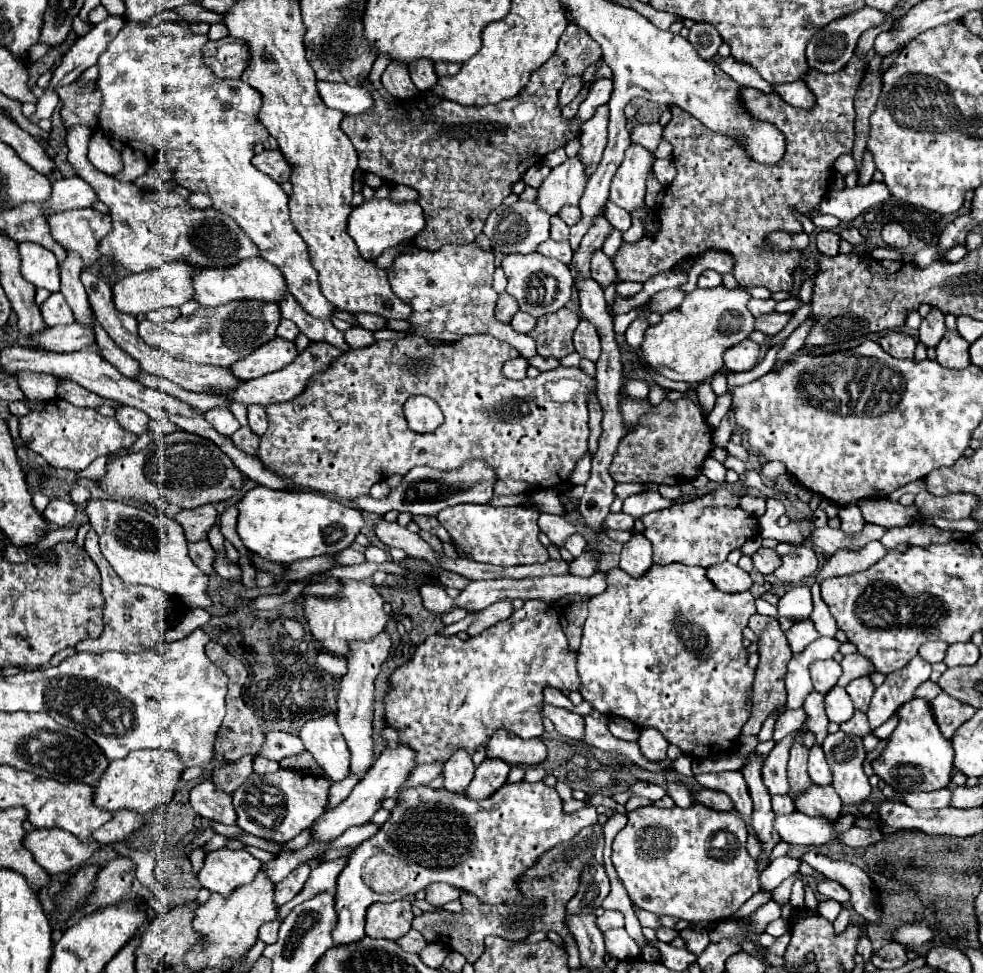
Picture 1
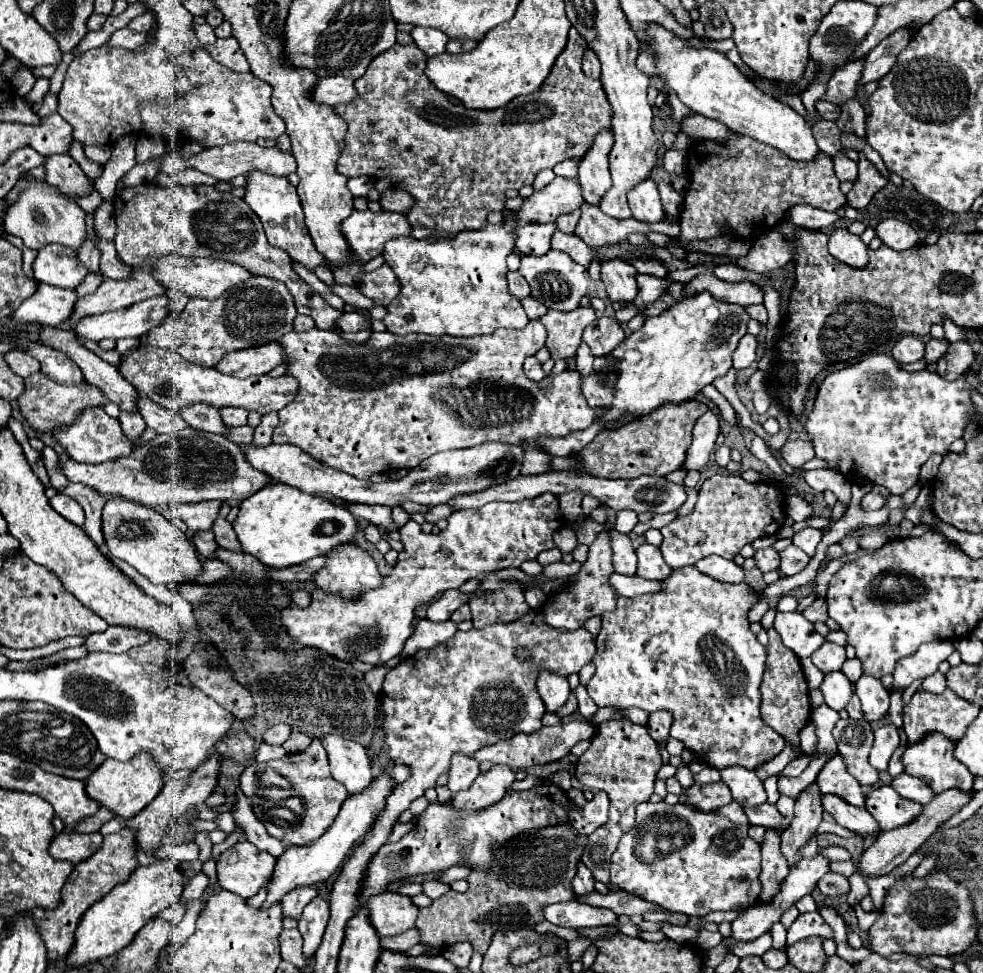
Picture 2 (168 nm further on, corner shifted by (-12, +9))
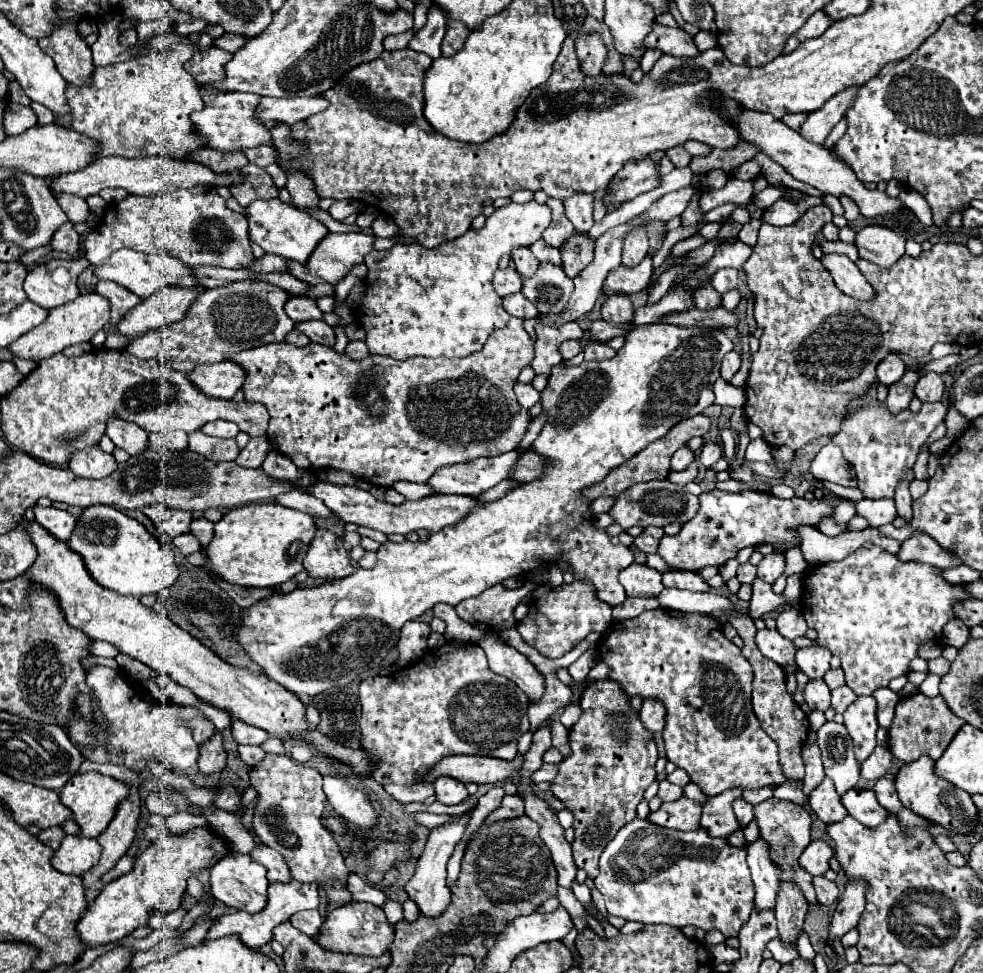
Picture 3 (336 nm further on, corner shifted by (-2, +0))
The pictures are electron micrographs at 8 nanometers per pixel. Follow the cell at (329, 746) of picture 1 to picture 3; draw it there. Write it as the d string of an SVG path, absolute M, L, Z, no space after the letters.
M325 776L323 792L337 816L345 818L347 822L357 824L361 828L375 828L379 824L379 814L373 810L369 798L363 792L351 788L345 780Z

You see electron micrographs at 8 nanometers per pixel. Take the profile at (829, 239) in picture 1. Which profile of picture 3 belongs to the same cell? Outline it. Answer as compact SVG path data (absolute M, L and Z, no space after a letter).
M829 254L823 256L823 266L831 272L837 288L855 298L855 300L871 300L875 298L873 286L865 280L865 276L859 272L855 262L851 262L847 256L841 254Z

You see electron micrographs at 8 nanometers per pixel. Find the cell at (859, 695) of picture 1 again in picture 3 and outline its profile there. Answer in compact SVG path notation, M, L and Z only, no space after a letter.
M859 696L843 714L845 728L853 740L857 762L865 762L875 748L875 732L877 732L877 702L873 696Z

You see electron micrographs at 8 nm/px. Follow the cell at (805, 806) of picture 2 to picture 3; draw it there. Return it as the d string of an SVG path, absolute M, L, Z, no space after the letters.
M781 882L779 884L779 898L775 906L775 918L777 918L777 930L779 930L779 940L783 944L795 944L801 930L803 930L803 920L807 914L807 900L803 894L799 894L799 888Z

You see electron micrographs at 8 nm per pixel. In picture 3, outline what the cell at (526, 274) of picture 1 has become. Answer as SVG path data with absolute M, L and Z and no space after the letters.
M539 264L533 278L523 278L521 290L541 314L559 314L573 294L573 280L567 278L561 266Z

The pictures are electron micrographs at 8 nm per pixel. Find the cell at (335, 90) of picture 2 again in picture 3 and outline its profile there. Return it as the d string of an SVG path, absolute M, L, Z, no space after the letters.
M321 96L311 98L261 98L255 114L259 122L273 130L277 124L293 126L309 116L327 108L327 100Z

